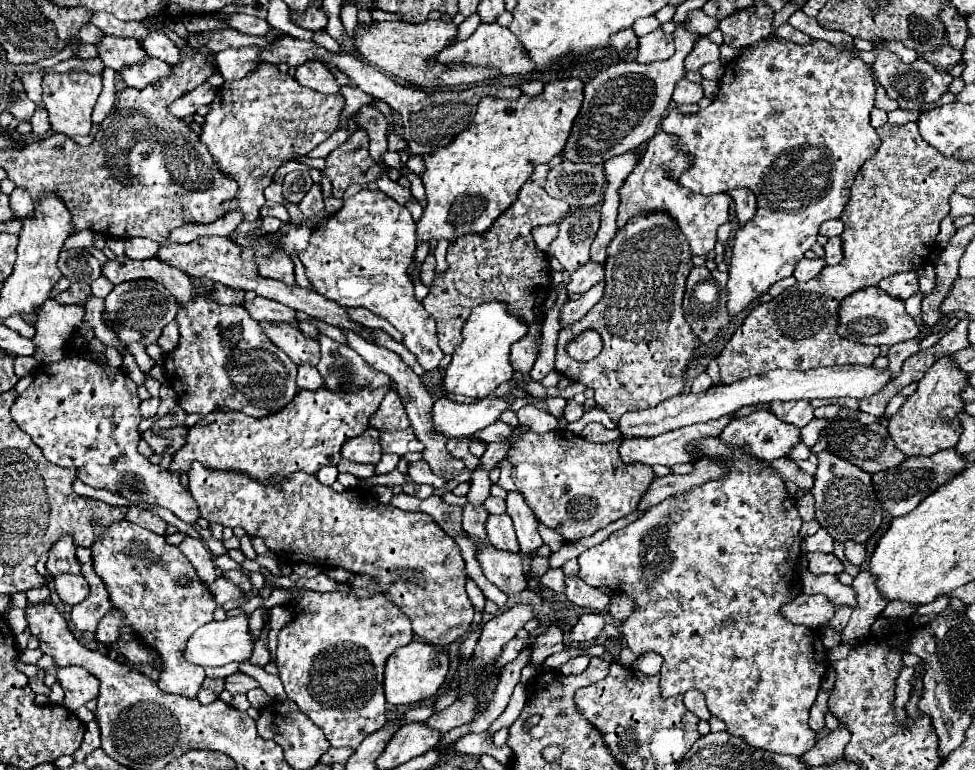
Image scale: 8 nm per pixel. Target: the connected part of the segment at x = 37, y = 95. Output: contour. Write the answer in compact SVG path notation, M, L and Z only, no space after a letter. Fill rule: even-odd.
M30 73L30 75L24 75L22 77L22 83L24 83L24 89L26 89L26 95L28 99L32 99L36 105L42 105L42 75L40 73Z

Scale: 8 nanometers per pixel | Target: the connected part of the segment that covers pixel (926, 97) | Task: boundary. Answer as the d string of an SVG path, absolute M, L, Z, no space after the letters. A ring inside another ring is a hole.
M882 51L872 67L876 71L880 85L886 89L888 97L896 99L900 103L900 109L904 109L904 111L920 111L922 113L922 107L936 103L948 91L948 87L954 79L950 73L938 71L934 65L930 65L928 61L922 61L922 59L916 59L914 63L906 65L900 61L898 55L894 55L890 51Z

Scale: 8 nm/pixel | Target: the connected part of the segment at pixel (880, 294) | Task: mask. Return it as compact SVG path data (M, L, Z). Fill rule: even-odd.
M868 287L860 289L848 299L842 301L840 307L840 323L838 323L838 335L866 343L866 345L894 345L902 343L906 339L914 339L920 335L920 327L914 323L914 319L906 313L904 301L894 299L892 295L886 295L880 287Z

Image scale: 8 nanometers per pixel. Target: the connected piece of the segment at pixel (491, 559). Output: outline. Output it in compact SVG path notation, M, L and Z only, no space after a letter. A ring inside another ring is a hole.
M464 531L464 537L476 547L476 559L488 581L492 581L498 589L502 589L508 595L520 593L526 589L524 563L520 553L498 551L494 549L492 543L478 543L478 539L470 537L470 533L466 531Z

